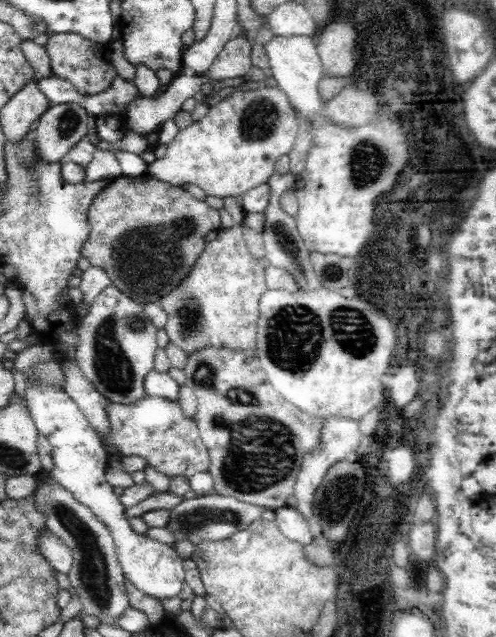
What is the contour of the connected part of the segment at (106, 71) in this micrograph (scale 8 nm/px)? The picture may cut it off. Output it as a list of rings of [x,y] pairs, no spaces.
[[[77,33],[53,34],[44,46],[50,58],[51,71],[57,77],[66,79],[83,96],[96,95],[109,89],[117,76],[109,47],[99,46]]]

